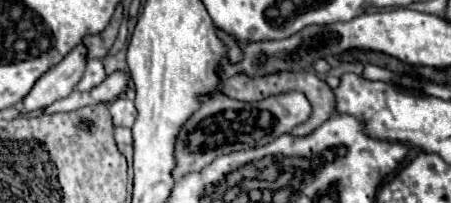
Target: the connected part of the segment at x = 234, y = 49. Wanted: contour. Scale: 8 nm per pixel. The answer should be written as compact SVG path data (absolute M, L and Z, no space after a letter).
M217 28L216 33L219 39L221 39L221 41L223 41L227 47L229 47L229 53L227 53L227 61L229 61L229 63L239 63L239 61L243 59L243 51L241 51L239 43L237 43L237 41L235 41L231 36Z

